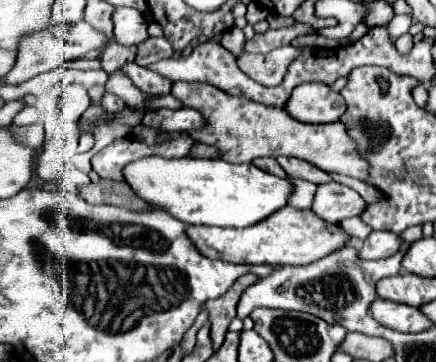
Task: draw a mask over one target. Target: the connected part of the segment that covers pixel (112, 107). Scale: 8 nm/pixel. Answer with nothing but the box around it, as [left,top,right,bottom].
[103,93,125,113]

